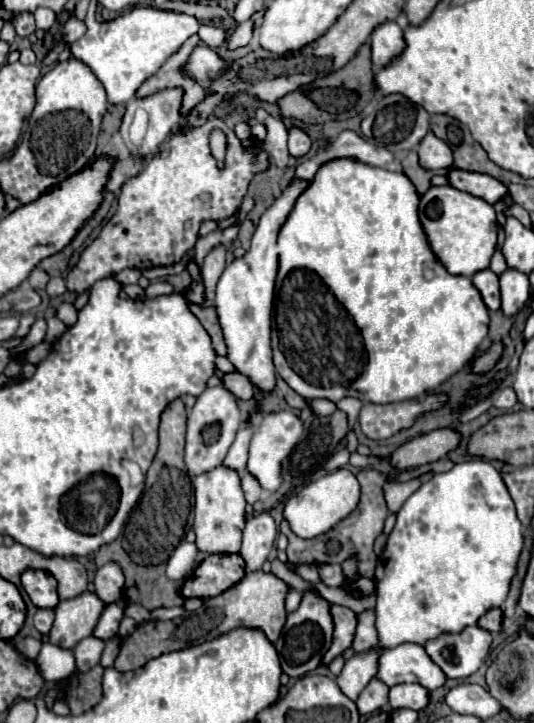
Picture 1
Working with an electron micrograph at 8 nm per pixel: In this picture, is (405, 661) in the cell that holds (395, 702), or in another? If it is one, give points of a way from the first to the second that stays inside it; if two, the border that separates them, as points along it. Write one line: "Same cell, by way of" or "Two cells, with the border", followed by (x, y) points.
Two cells, with the border (390, 687), (396, 686), (396, 684), (416, 683), (421, 684), (424, 688), (426, 688), (426, 690), (429, 691)

